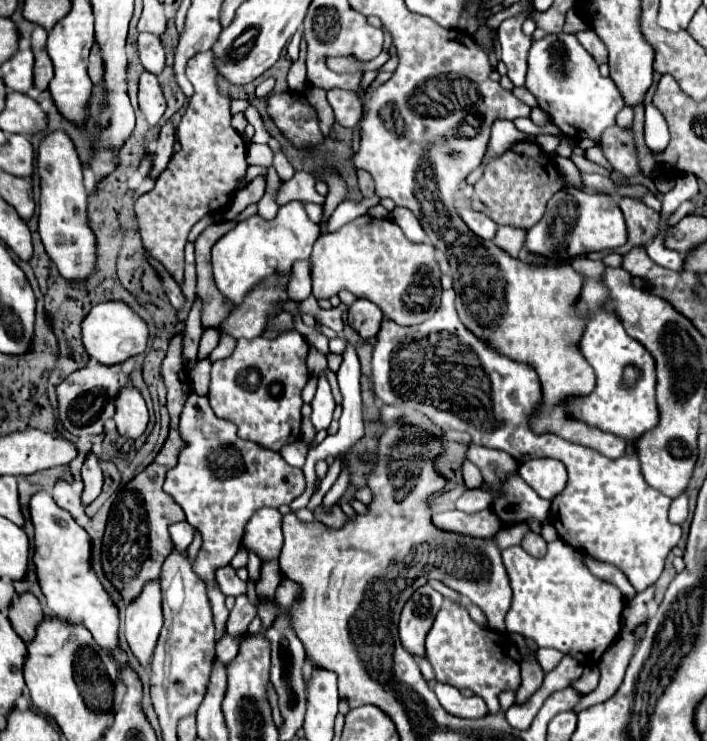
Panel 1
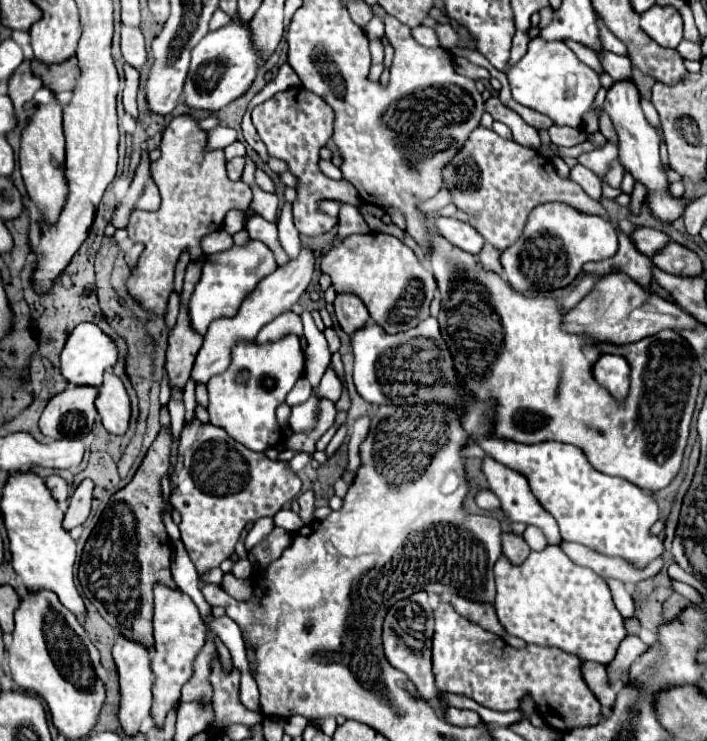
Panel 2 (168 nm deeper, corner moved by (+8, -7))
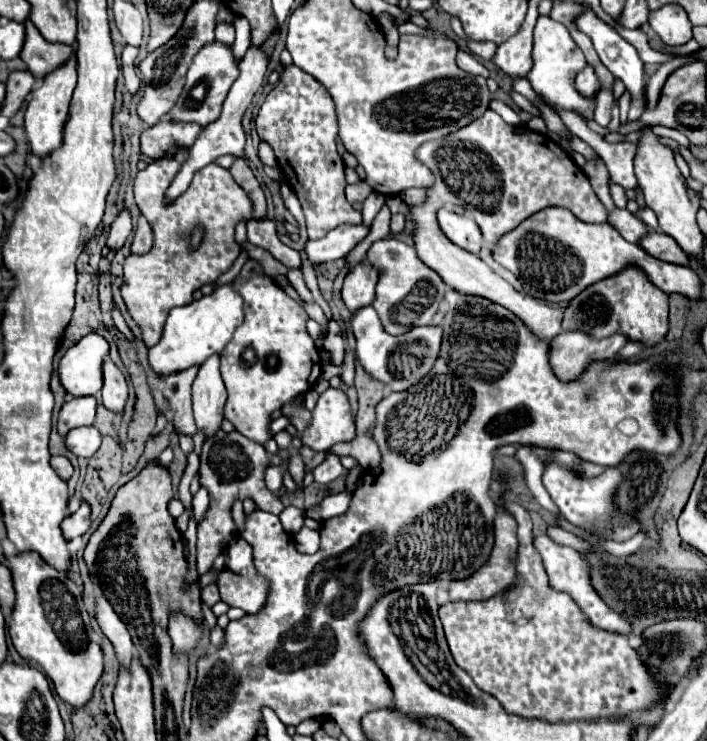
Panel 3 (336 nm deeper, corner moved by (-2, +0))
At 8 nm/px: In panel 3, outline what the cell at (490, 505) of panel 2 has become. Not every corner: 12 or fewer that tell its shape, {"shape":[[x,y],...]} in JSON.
{"shape":[[530,514],[516,586],[448,602],[456,664],[506,712],[624,716],[664,698],[628,636],[550,588]]}

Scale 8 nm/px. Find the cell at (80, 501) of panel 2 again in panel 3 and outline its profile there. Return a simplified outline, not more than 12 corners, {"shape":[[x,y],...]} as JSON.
{"shape":[[90,506],[64,518],[60,528],[66,540],[82,536],[90,528]]}

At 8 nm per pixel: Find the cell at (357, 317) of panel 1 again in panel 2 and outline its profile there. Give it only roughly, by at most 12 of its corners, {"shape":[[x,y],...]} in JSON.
{"shape":[[338,295],[334,309],[348,335],[370,319],[366,305],[356,295]]}

